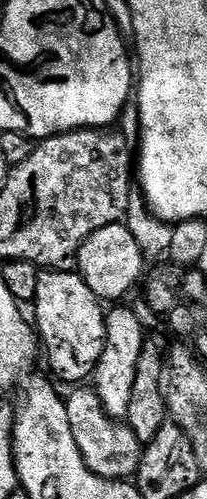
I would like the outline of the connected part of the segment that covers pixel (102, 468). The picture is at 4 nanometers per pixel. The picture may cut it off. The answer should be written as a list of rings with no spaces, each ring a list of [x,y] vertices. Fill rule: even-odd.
[[[78,387],[71,397],[65,398],[68,411],[68,427],[72,427],[72,439],[84,455],[84,463],[96,474],[108,481],[130,479],[137,474],[138,465],[142,462],[143,442],[136,439],[130,426],[121,420],[114,420],[106,413],[95,390]]]

